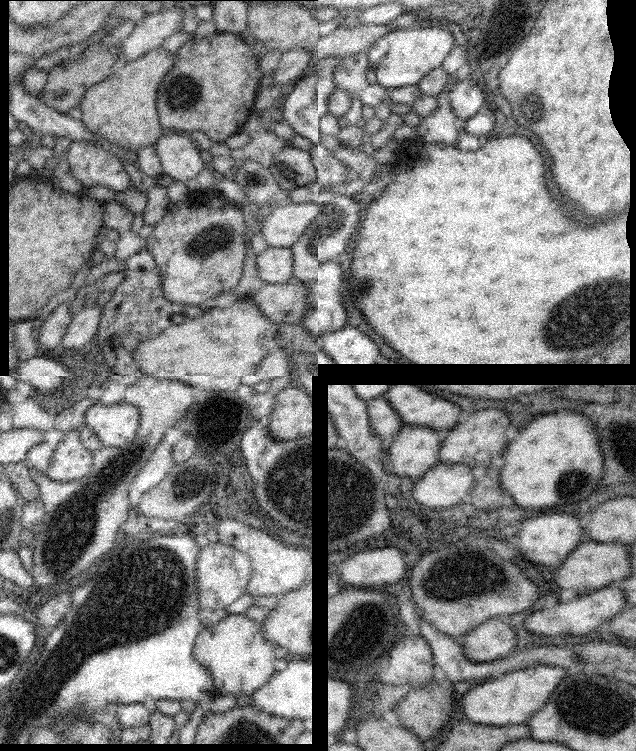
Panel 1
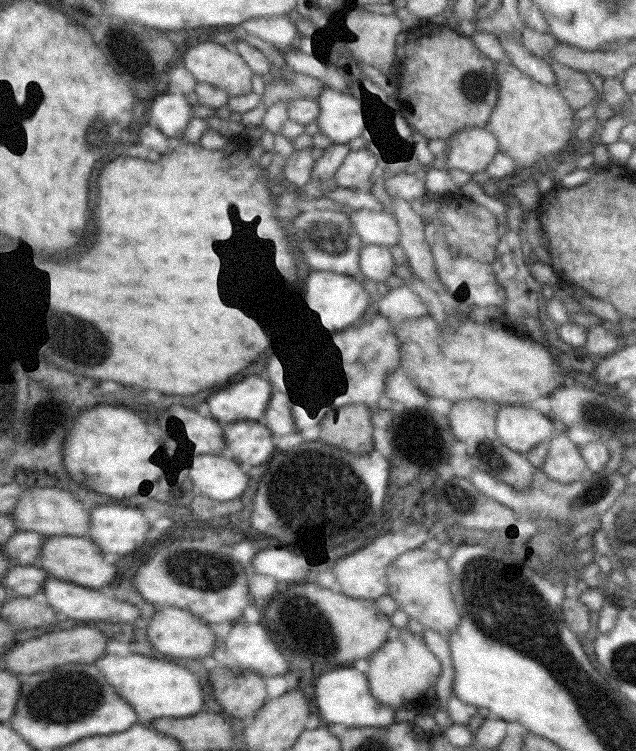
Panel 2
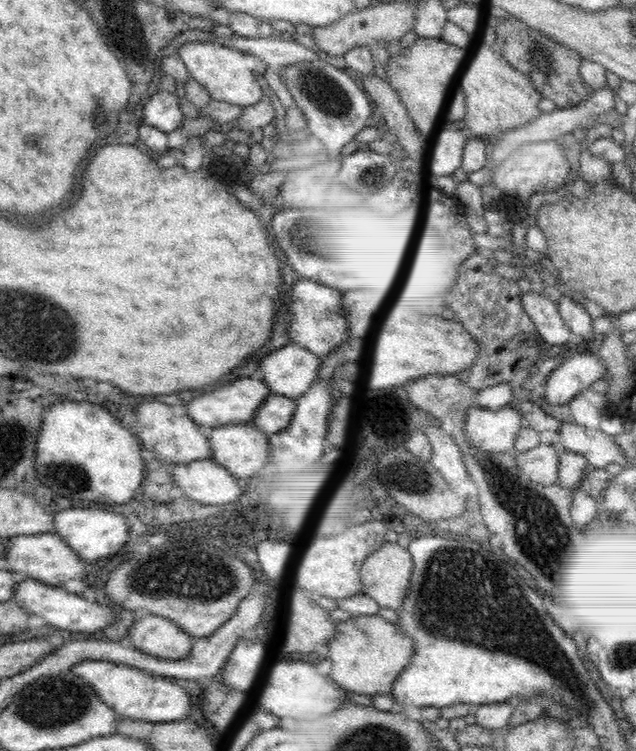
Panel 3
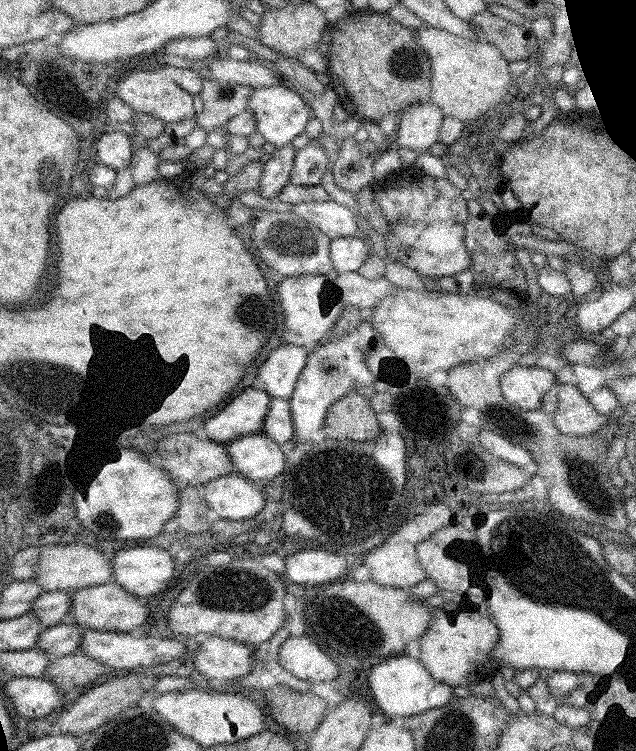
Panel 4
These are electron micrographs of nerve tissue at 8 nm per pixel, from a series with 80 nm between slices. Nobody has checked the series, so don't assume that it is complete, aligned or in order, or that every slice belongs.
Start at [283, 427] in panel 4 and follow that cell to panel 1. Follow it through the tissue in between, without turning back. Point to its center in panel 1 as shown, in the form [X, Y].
[385, 422]

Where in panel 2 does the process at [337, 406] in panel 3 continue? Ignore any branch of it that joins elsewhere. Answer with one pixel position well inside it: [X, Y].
[349, 428]

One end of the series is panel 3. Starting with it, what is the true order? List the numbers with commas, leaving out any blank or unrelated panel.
3, 1, 4, 2

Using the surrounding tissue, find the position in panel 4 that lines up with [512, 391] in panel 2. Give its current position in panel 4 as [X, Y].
[511, 351]

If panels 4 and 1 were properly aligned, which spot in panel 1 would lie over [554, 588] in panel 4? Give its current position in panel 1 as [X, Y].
[123, 625]

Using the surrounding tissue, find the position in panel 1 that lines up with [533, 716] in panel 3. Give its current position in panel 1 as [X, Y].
[89, 711]

